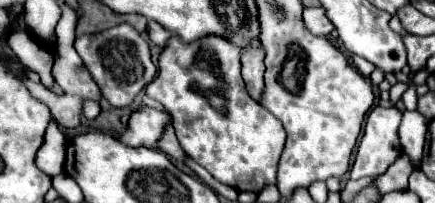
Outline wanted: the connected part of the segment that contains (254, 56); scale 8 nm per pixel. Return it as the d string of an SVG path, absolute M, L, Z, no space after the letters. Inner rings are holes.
M252 39L242 51L242 77L248 93L258 99L264 89L264 49L258 39Z

